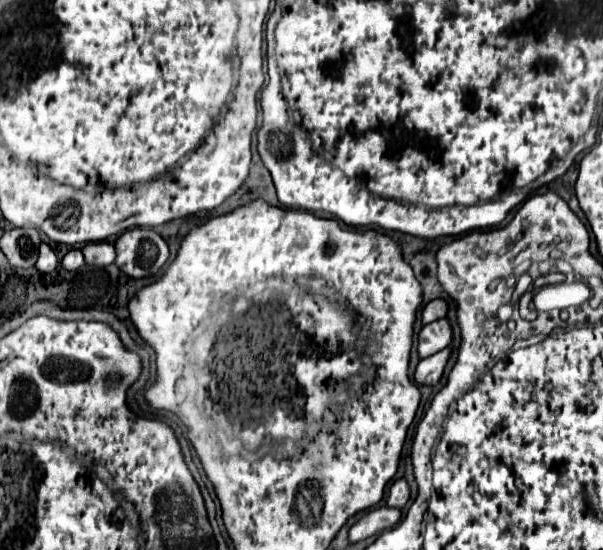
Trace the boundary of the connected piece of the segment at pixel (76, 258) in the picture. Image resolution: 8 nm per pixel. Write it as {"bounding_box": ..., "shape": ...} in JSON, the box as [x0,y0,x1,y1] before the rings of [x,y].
{"bounding_box":[61,250,85,270],"shape":[[[69,250],[69,252],[63,256],[63,260],[61,260],[61,266],[63,266],[65,270],[77,270],[77,268],[81,268],[83,264],[85,264],[85,260],[83,260],[81,250]]]}

